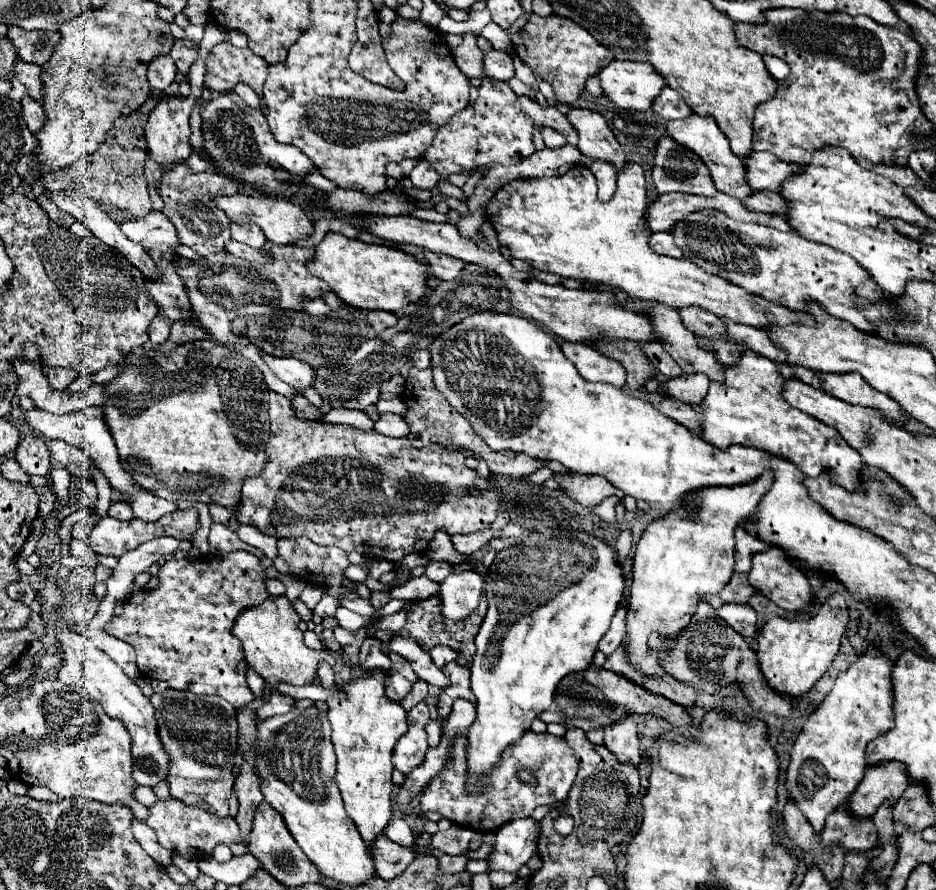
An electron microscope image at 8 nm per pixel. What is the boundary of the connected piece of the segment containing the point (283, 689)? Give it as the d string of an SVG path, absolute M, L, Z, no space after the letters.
M280 683L276 689L284 695L290 695L292 699L312 699L312 701L326 701L334 693L334 689L324 689L322 685L294 687L294 685L288 685L288 683Z

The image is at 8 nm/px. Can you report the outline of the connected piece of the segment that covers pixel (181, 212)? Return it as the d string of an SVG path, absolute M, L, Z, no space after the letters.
M186 163L174 165L174 169L168 169L168 173L164 173L160 179L160 195L164 201L162 213L176 227L182 243L194 249L200 257L206 257L226 251L224 245L230 241L230 219L220 209L216 209L210 193L202 187L228 187L228 179L218 177L212 171L194 173Z

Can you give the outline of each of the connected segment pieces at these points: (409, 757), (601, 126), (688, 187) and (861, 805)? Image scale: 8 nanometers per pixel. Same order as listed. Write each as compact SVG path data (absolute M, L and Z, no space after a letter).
M422 701L412 711L408 711L408 731L398 739L394 749L394 767L402 773L410 773L424 761L428 751L426 723L430 721L428 705Z
M572 107L566 117L578 133L578 149L582 151L582 155L610 161L616 165L618 171L624 167L626 155L602 113L592 109Z
M660 137L656 143L652 179L658 195L680 191L712 197L718 193L700 157L680 147L672 137Z
M900 761L870 765L850 797L850 811L856 813L856 817L870 817L882 801L888 799L890 803L896 803L908 783L908 769Z

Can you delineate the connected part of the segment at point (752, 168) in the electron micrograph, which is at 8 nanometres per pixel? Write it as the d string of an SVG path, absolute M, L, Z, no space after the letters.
M754 151L744 161L746 161L746 181L756 191L764 191L764 189L780 191L780 183L786 177L800 171L800 165L784 163L766 151L760 153Z

